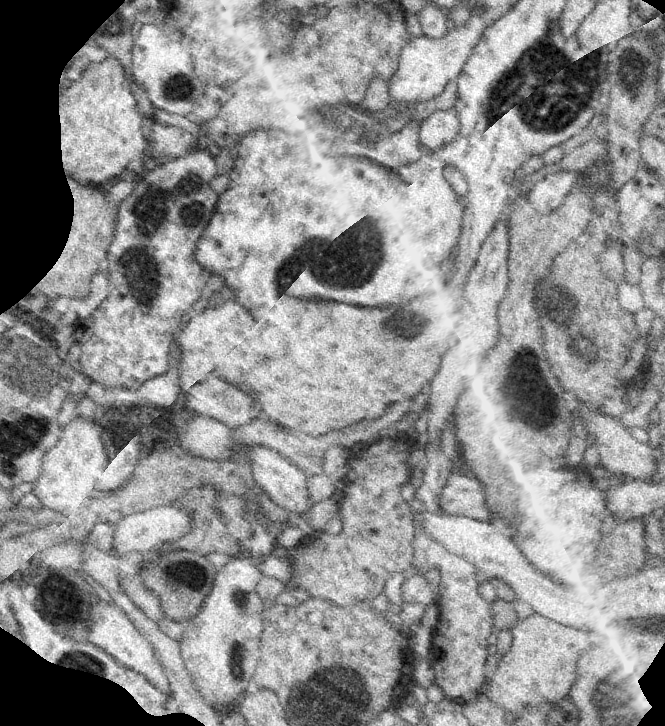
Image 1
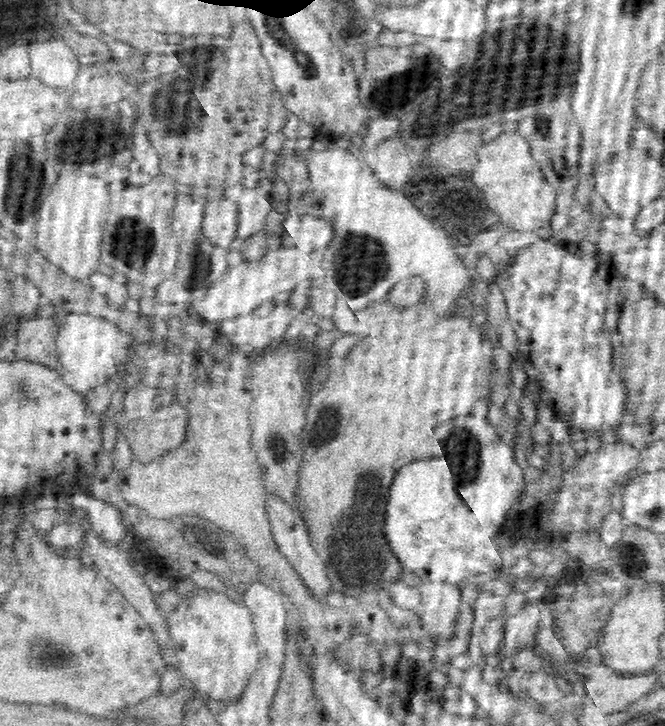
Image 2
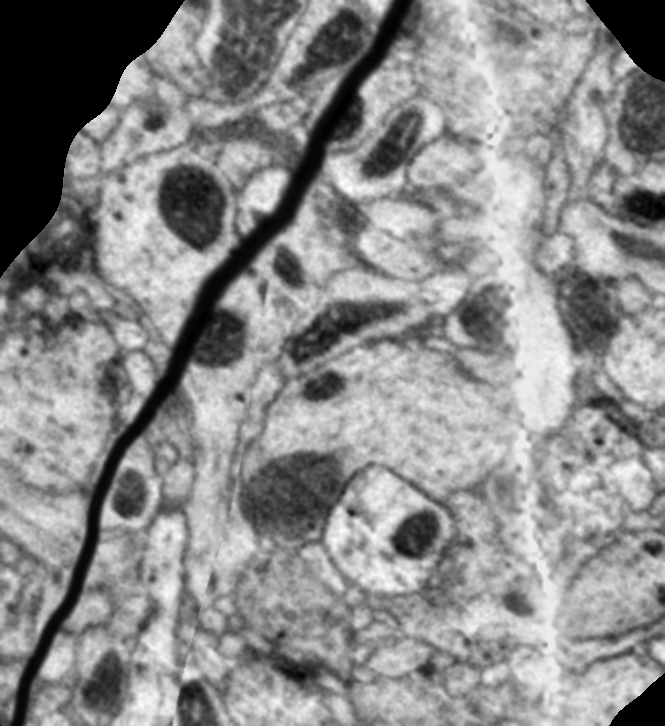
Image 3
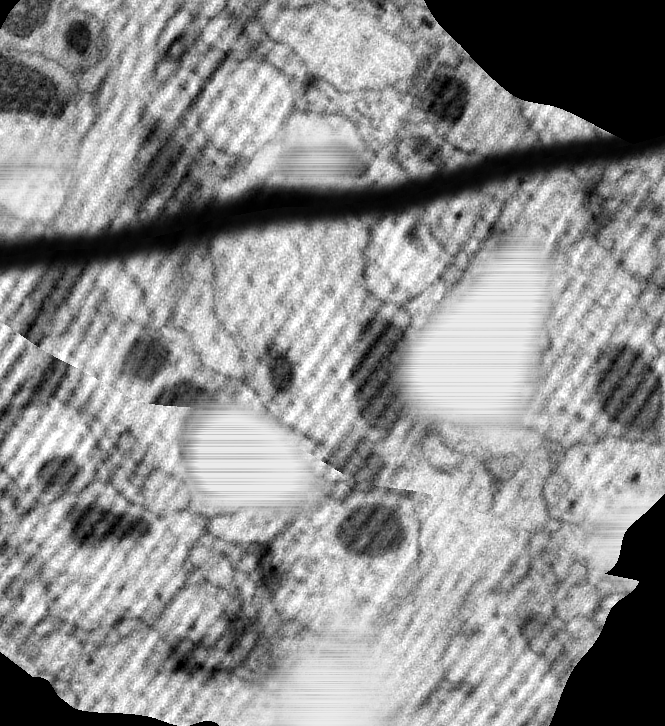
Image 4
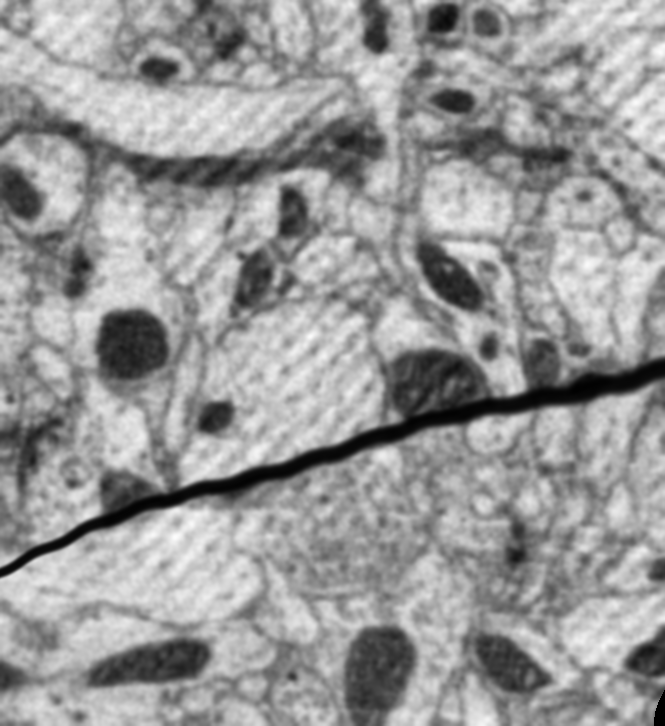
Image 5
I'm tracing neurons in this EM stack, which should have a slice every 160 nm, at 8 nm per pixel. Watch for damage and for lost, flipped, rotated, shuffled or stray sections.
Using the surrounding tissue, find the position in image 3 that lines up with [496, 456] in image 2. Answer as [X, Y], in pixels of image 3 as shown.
[452, 554]

